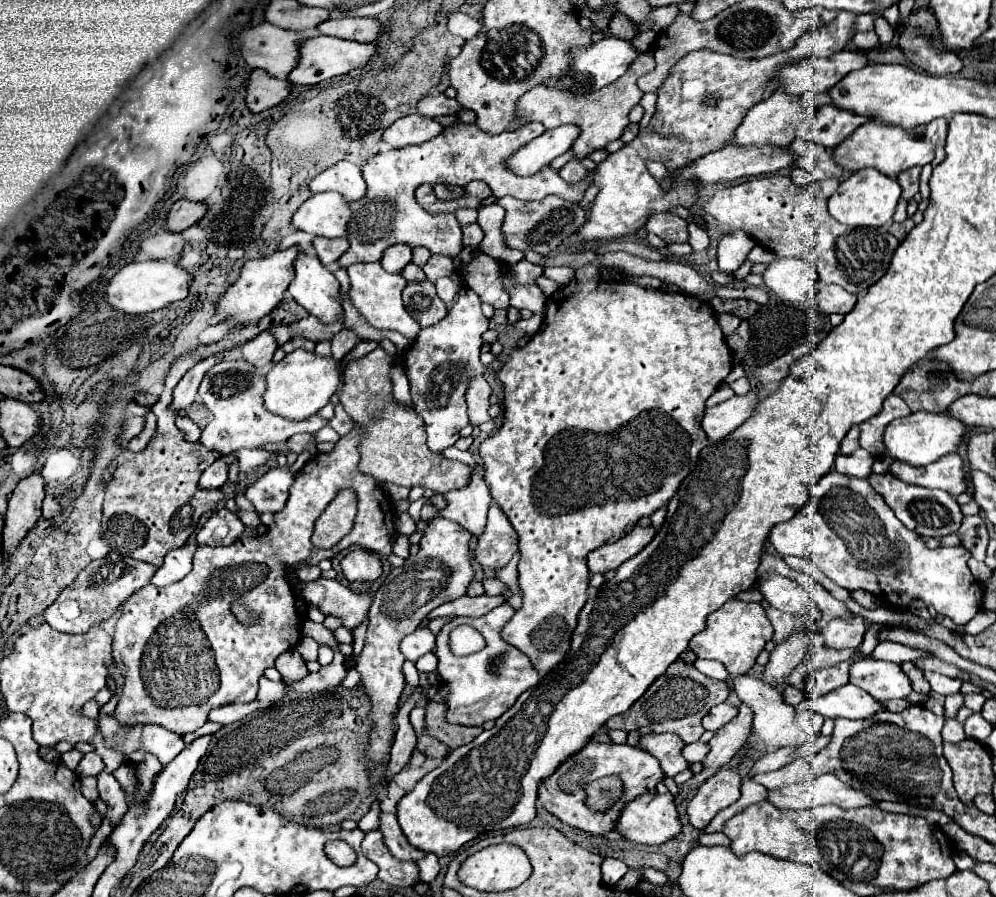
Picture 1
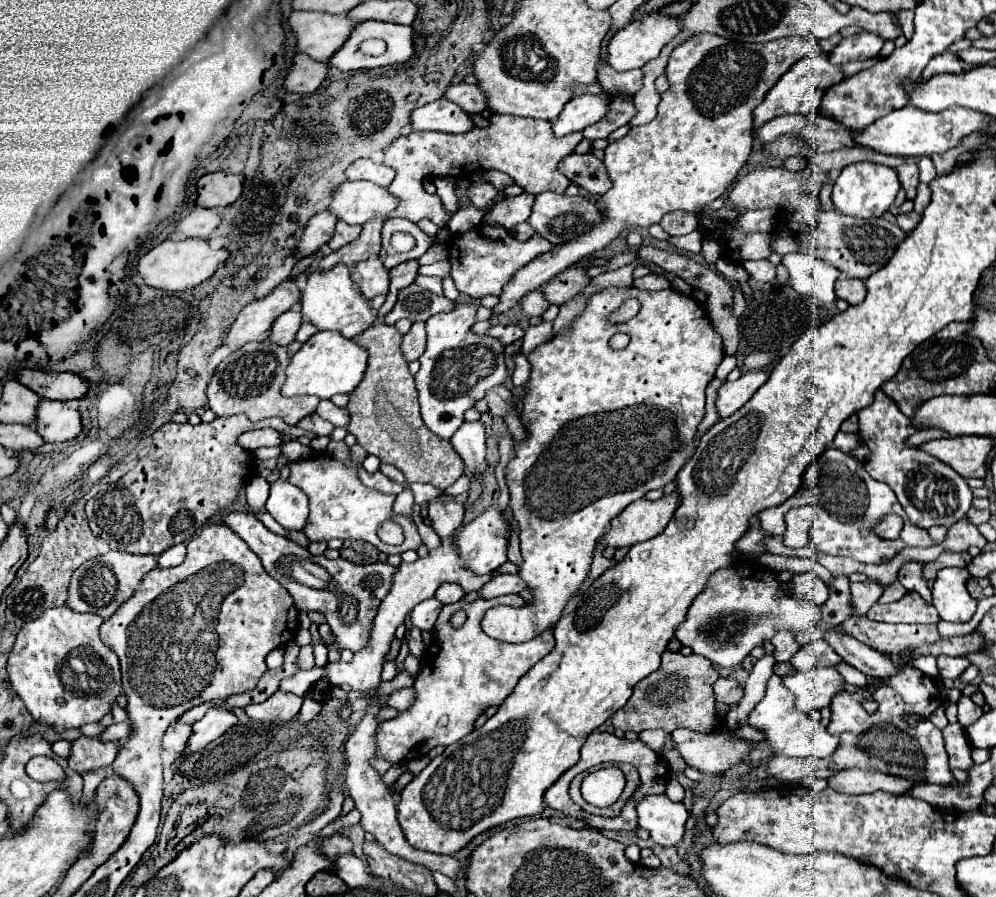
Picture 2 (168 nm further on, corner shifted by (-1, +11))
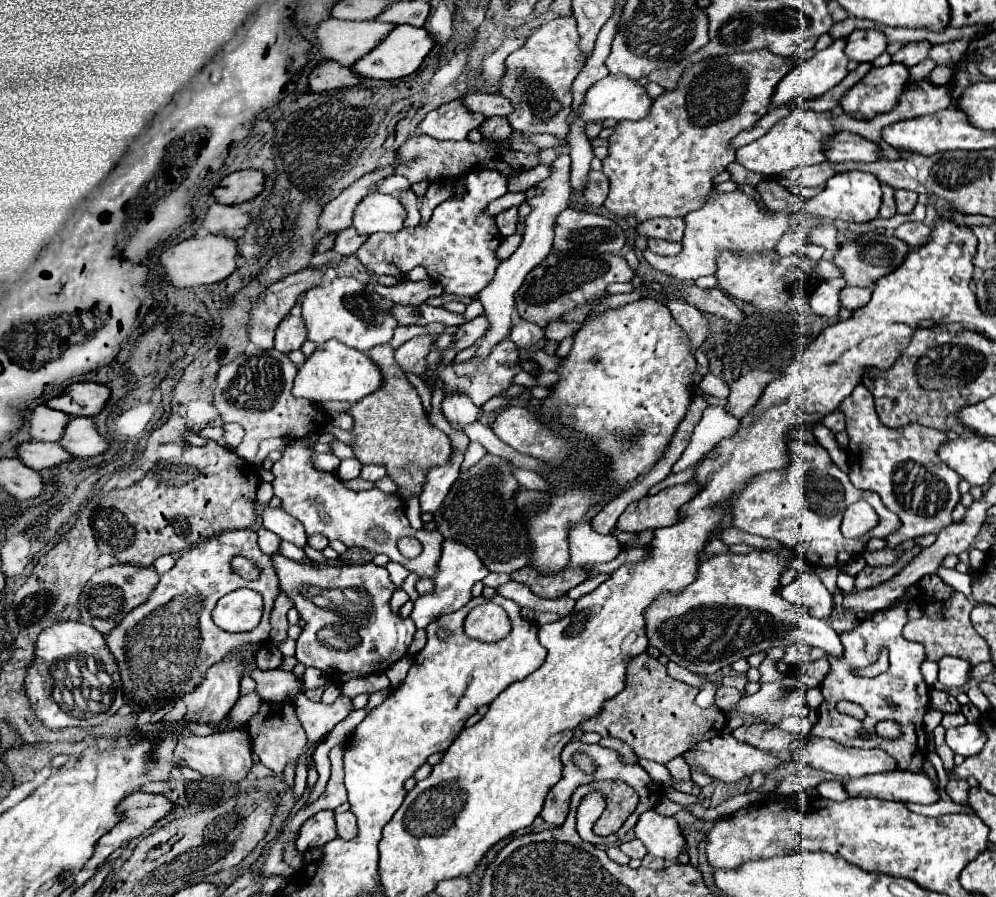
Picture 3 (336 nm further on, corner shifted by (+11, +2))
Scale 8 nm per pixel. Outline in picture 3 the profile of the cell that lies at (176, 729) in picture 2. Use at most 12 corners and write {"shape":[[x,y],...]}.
{"shape":[[246,727],[176,739],[190,769],[242,781],[252,765]]}

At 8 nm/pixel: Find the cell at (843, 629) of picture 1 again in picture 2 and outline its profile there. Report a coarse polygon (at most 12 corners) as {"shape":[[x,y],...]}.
{"shape":[[878,580],[854,582],[854,614],[866,614],[882,596]]}

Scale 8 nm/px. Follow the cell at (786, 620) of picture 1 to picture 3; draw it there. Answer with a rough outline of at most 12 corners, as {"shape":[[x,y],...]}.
{"shape":[[770,657],[760,663],[762,681],[776,681],[784,677],[778,673],[776,661]]}

